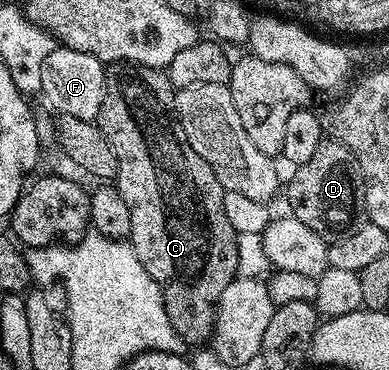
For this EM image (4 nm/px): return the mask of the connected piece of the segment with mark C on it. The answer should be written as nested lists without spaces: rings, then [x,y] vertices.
[[[126,62],[106,65],[105,94],[97,125],[117,158],[113,184],[129,208],[130,246],[149,278],[157,282],[173,330],[177,330],[184,345],[203,346],[210,341],[215,307],[219,305],[221,294],[225,286],[235,280],[239,270],[239,237],[225,216],[225,190],[221,182],[217,182],[209,162],[181,139],[173,123],[175,94],[166,71]]]

